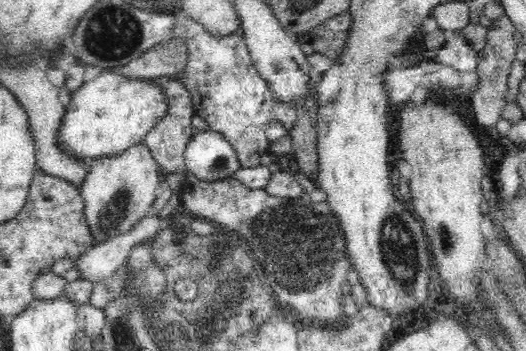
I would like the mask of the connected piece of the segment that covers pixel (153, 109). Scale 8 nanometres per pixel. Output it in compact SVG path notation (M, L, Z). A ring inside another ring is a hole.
M105 69L100 75L85 82L65 101L66 115L59 127L58 144L64 151L70 152L76 159L85 159L90 163L100 156L115 156L137 143L142 143L147 132L165 115L167 115L166 91L157 84L157 79L135 79L134 76L123 75L122 72Z

